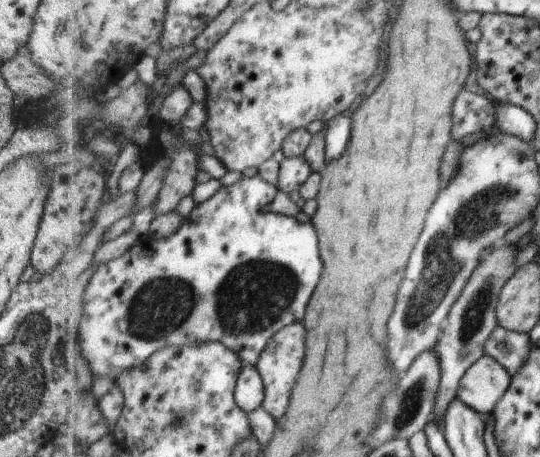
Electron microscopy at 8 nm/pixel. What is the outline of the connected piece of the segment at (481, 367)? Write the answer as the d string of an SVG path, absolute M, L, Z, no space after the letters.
M487 354L462 376L458 397L477 412L493 414L495 405L510 388L512 374L498 359Z

